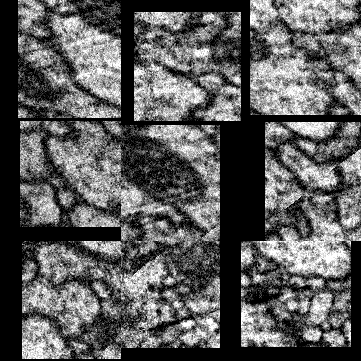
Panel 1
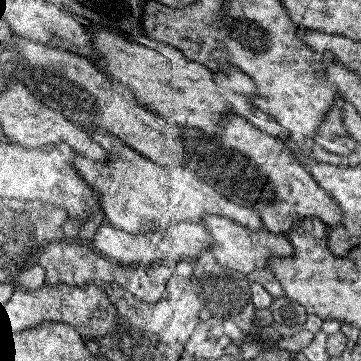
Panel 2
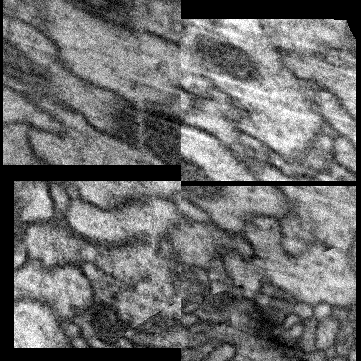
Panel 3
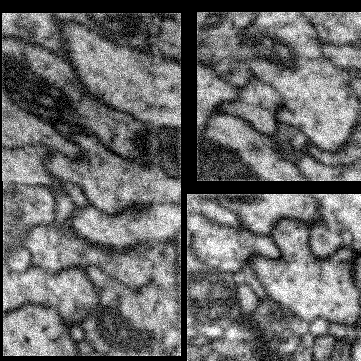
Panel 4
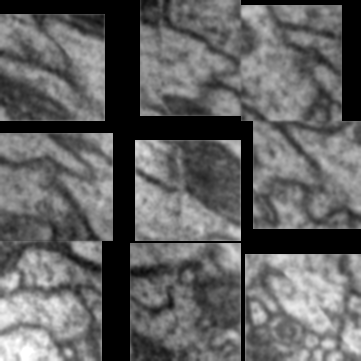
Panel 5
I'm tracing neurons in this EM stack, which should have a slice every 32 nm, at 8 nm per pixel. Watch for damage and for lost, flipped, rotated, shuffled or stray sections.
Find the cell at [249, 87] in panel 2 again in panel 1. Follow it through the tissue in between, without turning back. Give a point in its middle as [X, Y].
[228, 110]

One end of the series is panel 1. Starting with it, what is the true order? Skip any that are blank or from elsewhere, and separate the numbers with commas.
1, 3, 4, 5, 2

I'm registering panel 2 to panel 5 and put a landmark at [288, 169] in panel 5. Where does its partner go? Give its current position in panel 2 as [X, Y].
[307, 204]

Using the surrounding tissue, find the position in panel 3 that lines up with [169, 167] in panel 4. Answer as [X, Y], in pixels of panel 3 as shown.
[154, 145]

